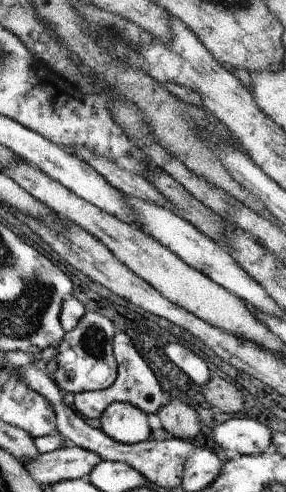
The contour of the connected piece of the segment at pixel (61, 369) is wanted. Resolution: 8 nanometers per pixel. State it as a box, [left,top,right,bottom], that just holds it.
[51,312,119,393]

